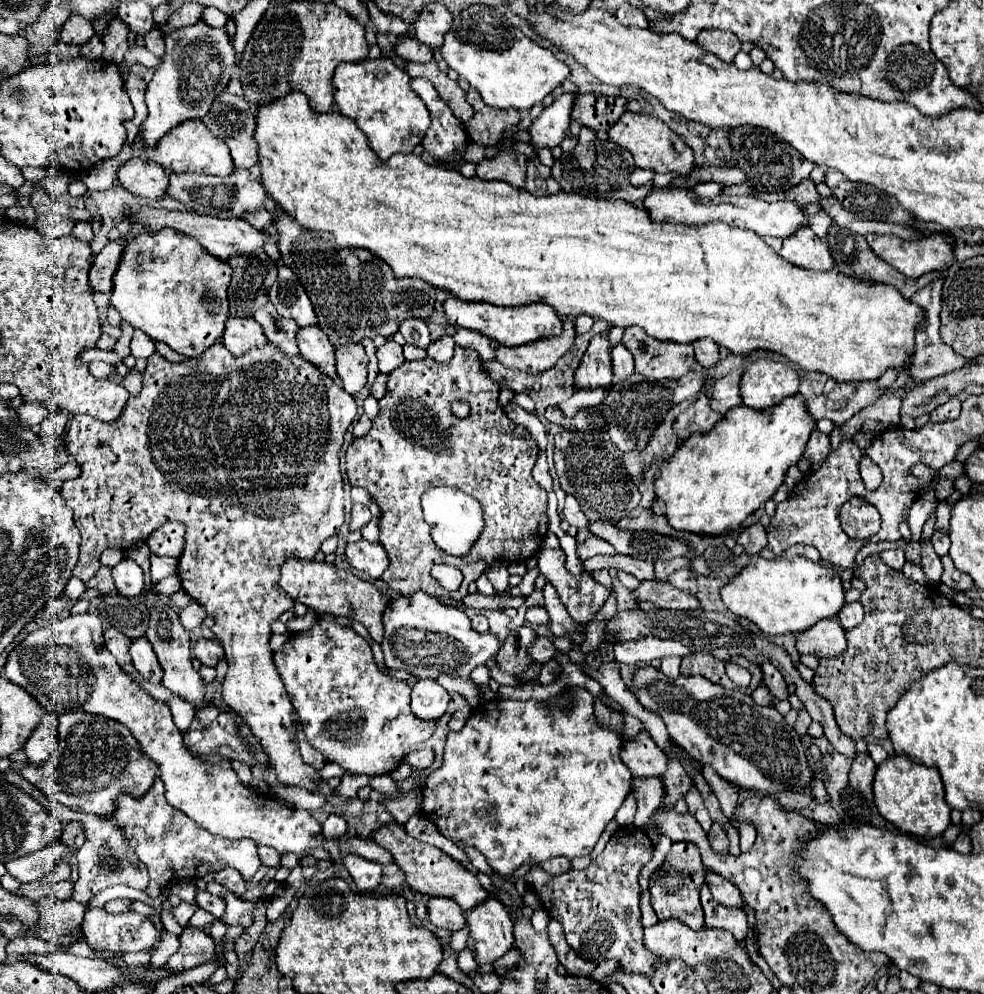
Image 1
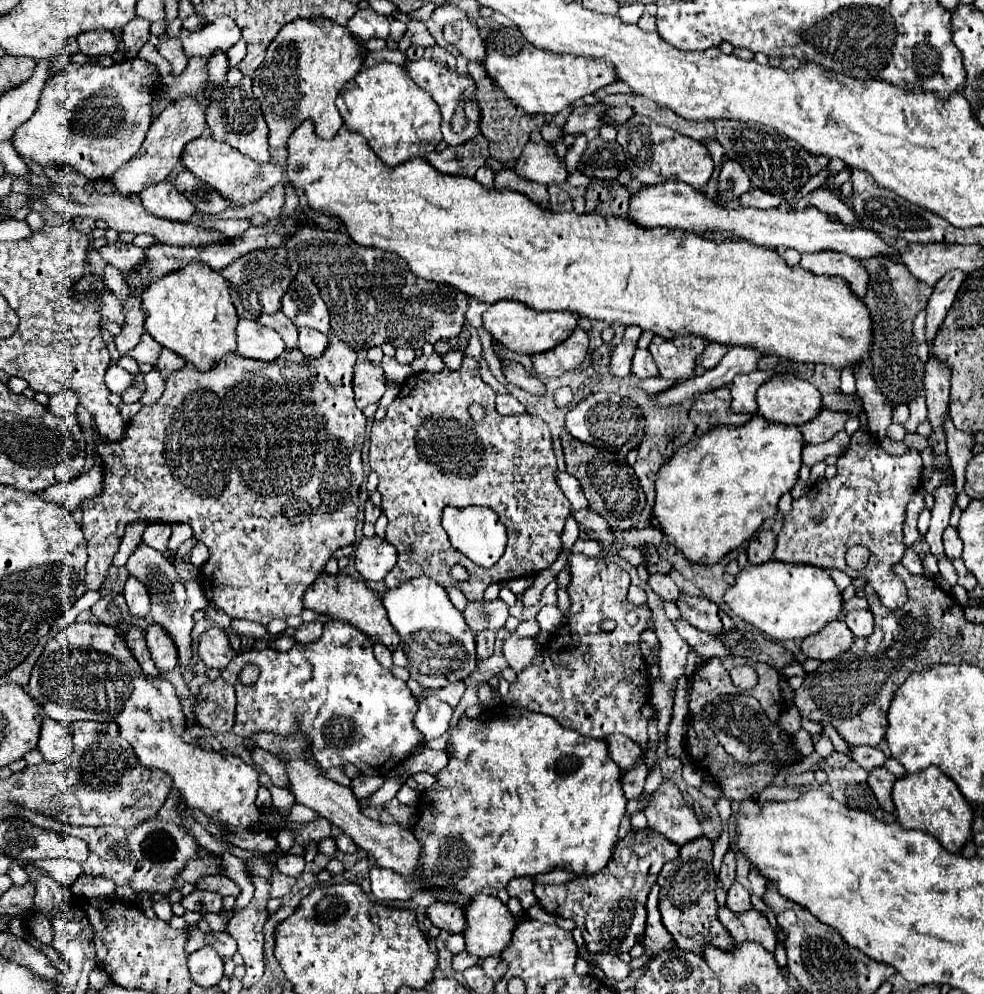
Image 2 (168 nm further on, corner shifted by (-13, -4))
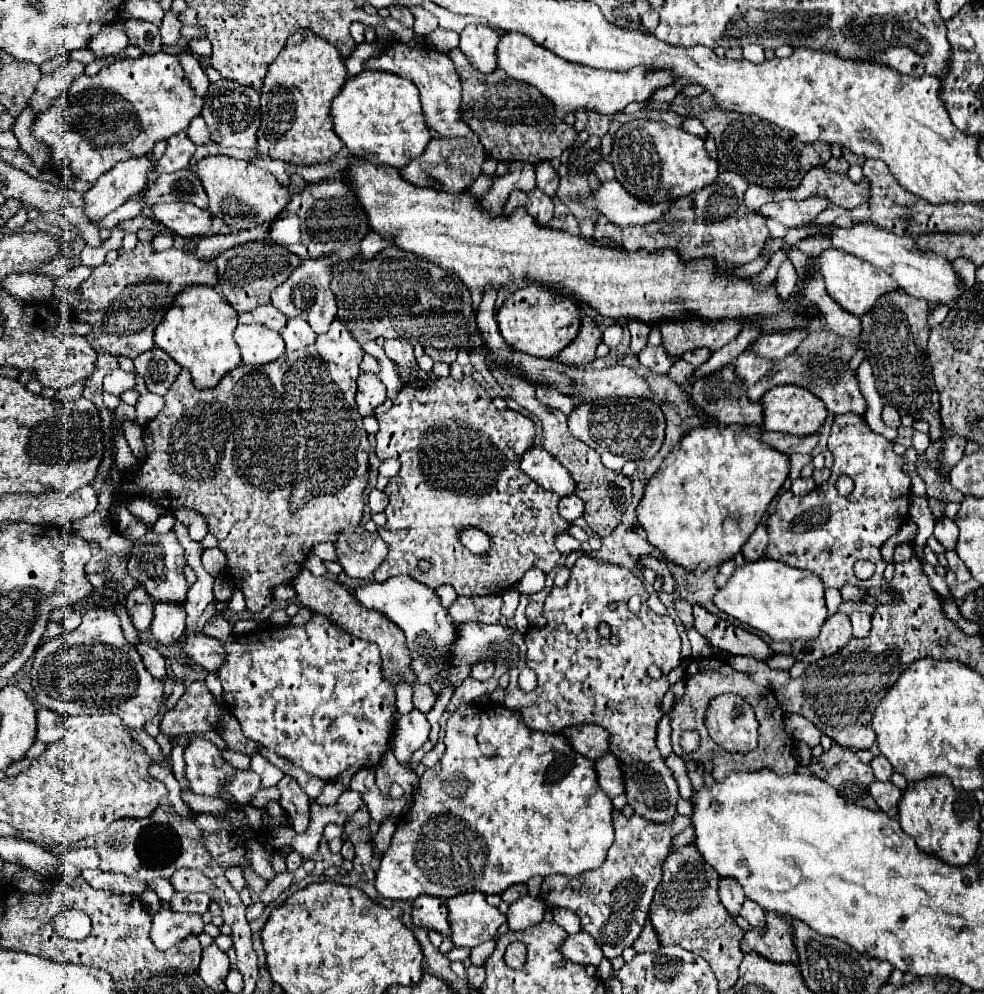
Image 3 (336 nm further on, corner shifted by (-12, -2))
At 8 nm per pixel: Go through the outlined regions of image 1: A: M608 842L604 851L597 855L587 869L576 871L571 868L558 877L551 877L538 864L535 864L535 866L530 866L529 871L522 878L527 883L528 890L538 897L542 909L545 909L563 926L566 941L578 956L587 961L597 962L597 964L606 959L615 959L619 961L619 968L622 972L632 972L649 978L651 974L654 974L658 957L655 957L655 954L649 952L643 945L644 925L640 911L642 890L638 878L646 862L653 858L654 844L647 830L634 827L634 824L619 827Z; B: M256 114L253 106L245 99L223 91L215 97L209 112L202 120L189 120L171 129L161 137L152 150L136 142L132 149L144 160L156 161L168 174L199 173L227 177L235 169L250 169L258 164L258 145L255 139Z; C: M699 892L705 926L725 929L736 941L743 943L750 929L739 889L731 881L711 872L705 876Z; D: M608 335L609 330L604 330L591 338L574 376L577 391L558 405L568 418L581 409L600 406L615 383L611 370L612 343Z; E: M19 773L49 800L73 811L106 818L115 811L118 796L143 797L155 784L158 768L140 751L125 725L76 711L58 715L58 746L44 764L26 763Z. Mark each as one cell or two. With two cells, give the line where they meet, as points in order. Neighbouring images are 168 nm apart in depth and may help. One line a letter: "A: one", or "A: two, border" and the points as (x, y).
A: one
B: two, border (202, 120), (204, 126), (227, 145), (231, 160), (236, 168)
C: two, border (705, 880), (710, 894), (718, 902), (726, 906), (738, 906), (741, 908)
D: two, border (611, 386), (594, 387), (577, 389)
E: one

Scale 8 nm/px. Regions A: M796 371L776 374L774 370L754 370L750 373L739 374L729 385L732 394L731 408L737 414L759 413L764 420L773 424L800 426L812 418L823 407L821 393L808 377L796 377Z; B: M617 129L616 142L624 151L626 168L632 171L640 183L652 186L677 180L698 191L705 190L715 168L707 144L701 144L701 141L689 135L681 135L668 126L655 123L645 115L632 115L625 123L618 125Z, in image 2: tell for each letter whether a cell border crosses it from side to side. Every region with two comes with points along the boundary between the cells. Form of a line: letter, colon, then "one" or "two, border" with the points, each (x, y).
A: two, border (775, 373), (756, 390), (757, 412)
B: one

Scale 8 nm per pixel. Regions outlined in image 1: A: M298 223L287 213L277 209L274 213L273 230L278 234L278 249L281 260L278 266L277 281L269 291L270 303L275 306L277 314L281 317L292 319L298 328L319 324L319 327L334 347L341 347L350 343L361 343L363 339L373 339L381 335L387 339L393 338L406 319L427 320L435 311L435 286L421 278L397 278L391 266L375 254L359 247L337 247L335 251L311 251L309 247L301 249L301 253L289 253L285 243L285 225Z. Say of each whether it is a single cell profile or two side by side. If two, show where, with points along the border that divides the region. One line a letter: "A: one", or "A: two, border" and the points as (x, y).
A: two, border (279, 264), (284, 264), (290, 268), (297, 277), (310, 300), (318, 323)

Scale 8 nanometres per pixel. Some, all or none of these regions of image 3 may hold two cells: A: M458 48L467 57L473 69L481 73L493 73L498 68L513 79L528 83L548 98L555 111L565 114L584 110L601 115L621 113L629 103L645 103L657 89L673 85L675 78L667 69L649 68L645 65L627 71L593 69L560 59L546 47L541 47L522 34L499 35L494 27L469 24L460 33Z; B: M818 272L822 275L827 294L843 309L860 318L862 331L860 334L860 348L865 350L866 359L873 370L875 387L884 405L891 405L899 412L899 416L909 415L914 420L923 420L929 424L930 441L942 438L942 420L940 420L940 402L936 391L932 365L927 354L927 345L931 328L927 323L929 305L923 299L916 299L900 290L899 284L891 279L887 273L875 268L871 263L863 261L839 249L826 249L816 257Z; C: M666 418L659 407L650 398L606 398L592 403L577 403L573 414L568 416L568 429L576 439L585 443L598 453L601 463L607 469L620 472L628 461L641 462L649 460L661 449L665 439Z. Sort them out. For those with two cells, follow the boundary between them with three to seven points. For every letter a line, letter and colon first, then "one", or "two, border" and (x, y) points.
A: two, border (501, 36), (495, 52), (498, 67)
B: two, border (900, 290), (893, 290), (884, 294), (860, 318)
C: one

